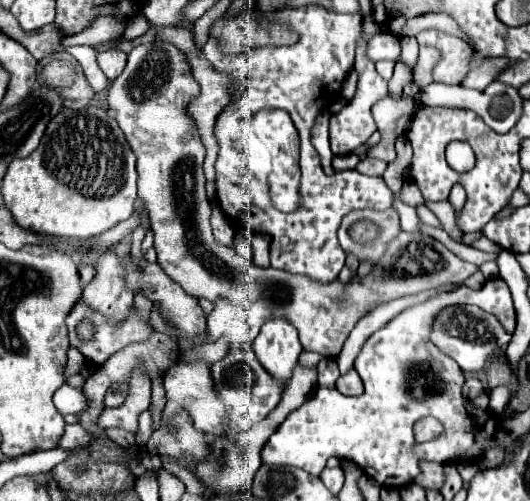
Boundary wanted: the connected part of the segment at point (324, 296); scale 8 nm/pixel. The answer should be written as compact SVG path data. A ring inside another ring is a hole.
M155 39L153 43L137 45L129 53L125 71L109 87L107 103L109 109L115 111L115 119L131 151L137 155L139 199L145 203L151 217L159 265L189 295L205 297L213 303L217 297L227 297L243 307L243 321L249 331L233 331L231 347L257 337L265 317L285 317L297 327L305 351L335 359L355 323L379 303L435 289L445 283L461 285L477 271L477 265L459 259L437 239L419 233L399 233L399 237L389 243L381 265L363 281L355 277L349 283L333 281L329 285L317 285L309 281L309 277L289 275L273 267L261 269L241 257L233 247L217 243L209 225L211 203L205 193L203 175L205 147L187 113L189 103L197 95L199 83L193 79L191 65L183 53L169 41Z

